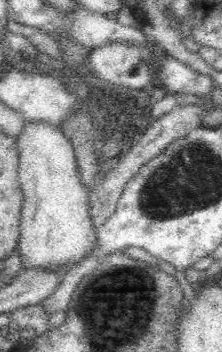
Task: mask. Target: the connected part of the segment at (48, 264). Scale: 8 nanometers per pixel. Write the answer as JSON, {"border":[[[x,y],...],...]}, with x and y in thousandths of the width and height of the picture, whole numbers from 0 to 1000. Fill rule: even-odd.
{"border":[[[113,338],[77,384],[86,418],[86,514],[113,554],[95,599],[95,753],[194,776],[311,776],[419,719],[437,719],[446,645],[410,611],[410,531],[365,520],[365,480],[347,469],[320,395],[266,355],[230,344]]]}

